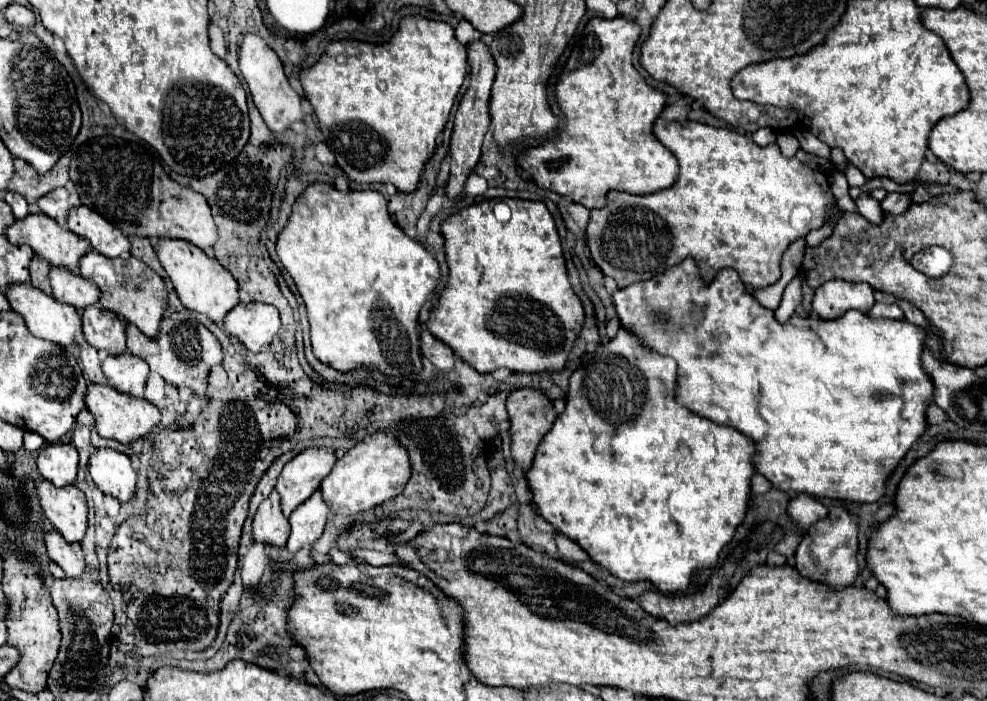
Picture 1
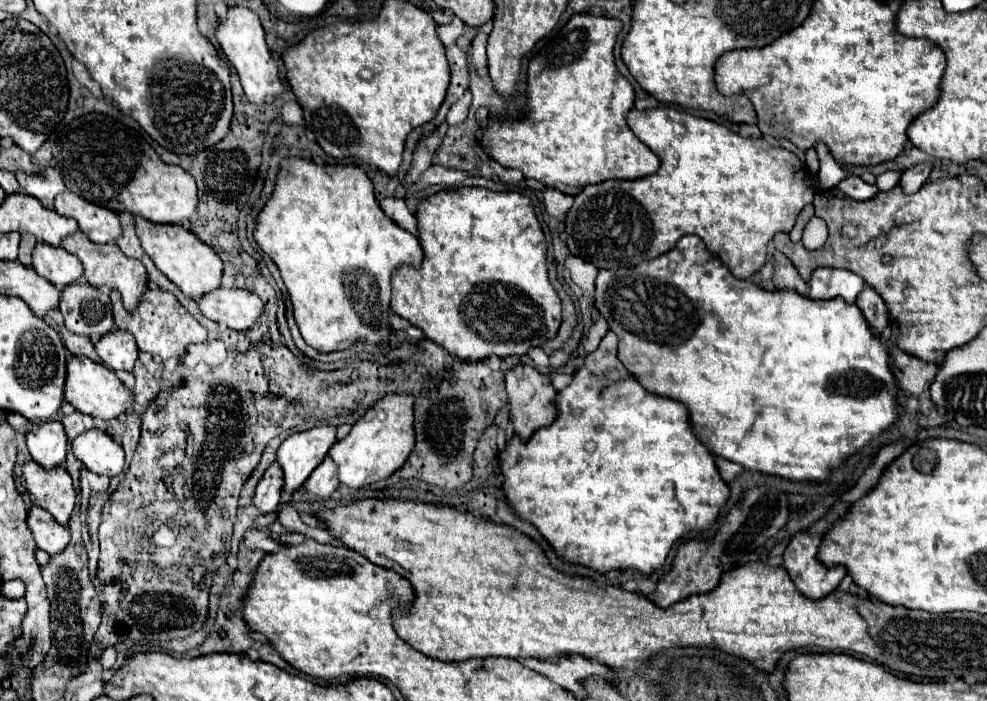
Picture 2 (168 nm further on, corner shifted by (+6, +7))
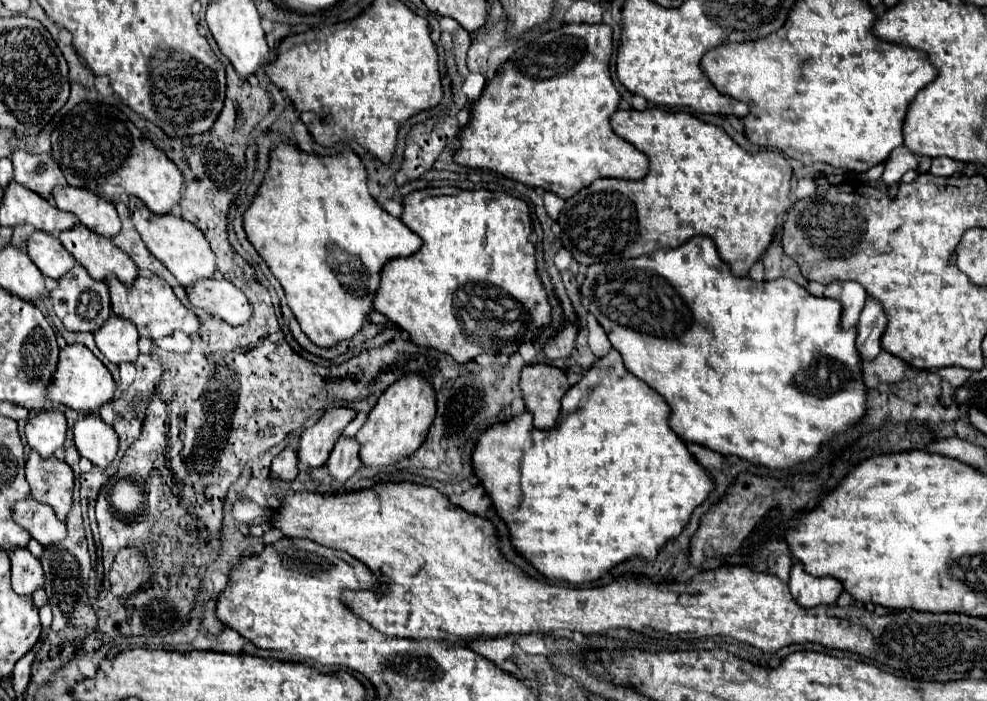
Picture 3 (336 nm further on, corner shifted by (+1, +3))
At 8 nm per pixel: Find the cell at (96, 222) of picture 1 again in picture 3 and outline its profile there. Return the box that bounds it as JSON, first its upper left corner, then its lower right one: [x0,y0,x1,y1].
[53,187,121,237]

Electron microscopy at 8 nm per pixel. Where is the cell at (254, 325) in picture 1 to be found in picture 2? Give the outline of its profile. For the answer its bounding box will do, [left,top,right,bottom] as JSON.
[200,287,264,331]

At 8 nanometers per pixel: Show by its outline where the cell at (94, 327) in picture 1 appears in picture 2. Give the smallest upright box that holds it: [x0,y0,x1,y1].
[60,281,114,339]

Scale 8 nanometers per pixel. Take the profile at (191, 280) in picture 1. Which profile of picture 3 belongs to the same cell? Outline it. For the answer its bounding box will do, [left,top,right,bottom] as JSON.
[129,197,217,287]

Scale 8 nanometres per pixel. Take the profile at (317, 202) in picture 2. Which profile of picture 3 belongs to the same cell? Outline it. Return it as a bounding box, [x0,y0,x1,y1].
[243,143,421,347]

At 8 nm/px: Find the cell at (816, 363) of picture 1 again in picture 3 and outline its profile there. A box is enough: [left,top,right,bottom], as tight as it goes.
[581,235,865,469]

